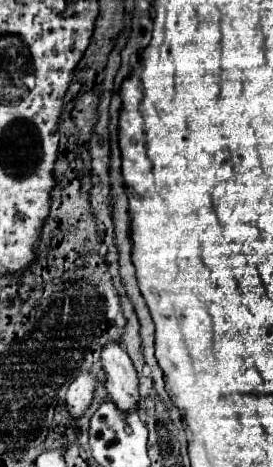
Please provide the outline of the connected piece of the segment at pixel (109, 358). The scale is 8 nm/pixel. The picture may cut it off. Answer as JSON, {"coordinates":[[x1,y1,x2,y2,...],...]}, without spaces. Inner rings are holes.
{"coordinates":[[110,340,102,346,104,386,118,408,130,410,138,404,138,378,130,356,118,340]]}

